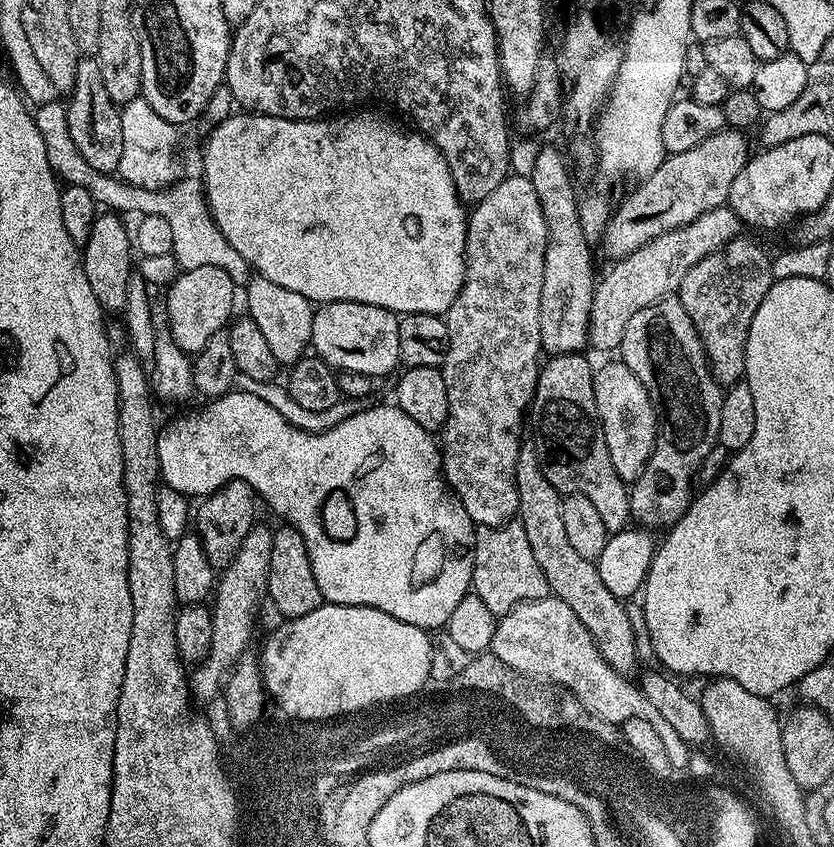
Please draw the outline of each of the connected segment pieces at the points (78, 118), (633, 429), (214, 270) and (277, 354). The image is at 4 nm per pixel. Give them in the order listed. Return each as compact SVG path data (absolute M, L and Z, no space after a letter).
M82 58L78 62L78 72L74 74L74 86L66 96L66 107L70 135L78 151L86 158L89 166L94 166L98 172L116 174L122 159L122 118L121 109L112 101L110 94L106 94L106 85L102 82L102 70L95 58Z
M613 358L594 372L594 402L598 406L598 418L606 438L606 446L610 450L610 462L614 462L614 470L618 470L618 478L625 482L635 482L642 474L646 462L656 445L656 412L648 397L646 386L638 382L638 378L619 359Z
M203 266L181 271L176 279L167 285L166 292L168 292L167 335L183 352L195 354L202 350L202 346L206 346L206 342L210 342L215 332L221 331L229 323L238 287L230 280L226 270L220 270L215 266Z
M253 275L244 287L246 312L257 323L258 330L265 335L274 358L282 366L291 366L307 353L312 342L315 307L302 294L286 290L278 283L270 282L265 276Z

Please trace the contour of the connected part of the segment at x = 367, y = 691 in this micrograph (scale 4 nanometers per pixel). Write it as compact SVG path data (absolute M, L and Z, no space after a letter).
M327 602L320 605L318 610L310 610L310 614L302 614L302 618L293 620L285 619L284 624L280 624L264 640L264 649L258 652L260 662L260 672L264 675L264 686L271 703L282 704L286 702L286 707L296 712L294 718L310 718L313 722L320 716L330 716L333 710L339 710L357 704L358 702L367 702L367 700L384 700L386 694L403 694L410 691L410 688L422 687L427 684L431 675L430 650L432 641L429 633L418 626L410 626L390 614L386 614L377 608L363 608L362 606L350 606L349 604L329 604Z

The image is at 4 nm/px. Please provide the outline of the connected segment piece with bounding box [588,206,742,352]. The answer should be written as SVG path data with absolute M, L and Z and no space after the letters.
M727 206L715 208L702 214L702 218L694 218L694 222L690 222L686 226L678 226L674 230L646 242L646 246L634 250L634 254L623 256L621 260L615 261L611 265L613 268L604 277L602 275L599 277L596 293L592 296L592 309L588 323L589 345L593 349L596 347L600 352L608 352L611 348L612 351L619 349L620 339L626 330L626 322L630 322L630 318L634 318L634 314L638 314L638 310L646 310L646 306L656 304L659 300L667 300L673 294L679 293L682 278L686 278L686 274L690 274L690 266L698 266L698 262L702 262L702 258L706 258L735 236L741 235L741 232L740 219L736 217L732 208Z

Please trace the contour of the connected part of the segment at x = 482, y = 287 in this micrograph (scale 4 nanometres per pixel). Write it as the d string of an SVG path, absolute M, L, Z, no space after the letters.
M508 175L493 192L475 204L468 216L464 285L446 313L450 346L442 365L448 399L448 417L442 429L442 459L448 487L462 502L473 524L481 528L499 528L518 513L516 467L522 447L520 431L524 420L526 424L542 367L540 307L547 245L546 218L527 175Z

